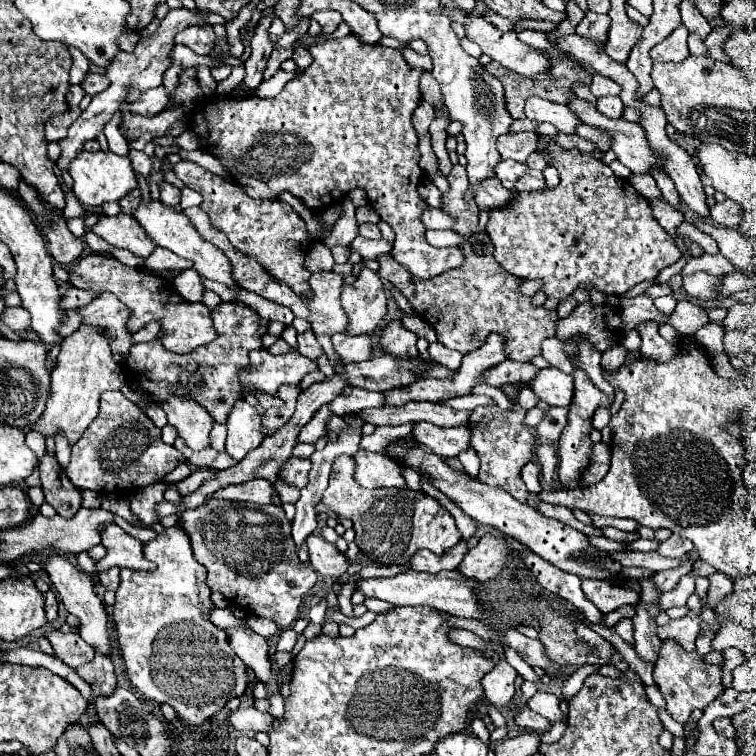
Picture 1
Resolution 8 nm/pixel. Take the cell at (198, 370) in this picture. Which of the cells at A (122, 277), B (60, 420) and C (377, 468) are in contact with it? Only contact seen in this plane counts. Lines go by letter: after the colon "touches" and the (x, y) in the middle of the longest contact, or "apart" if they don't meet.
A: touches (197, 347)
B: touches (125, 374)
C: apart

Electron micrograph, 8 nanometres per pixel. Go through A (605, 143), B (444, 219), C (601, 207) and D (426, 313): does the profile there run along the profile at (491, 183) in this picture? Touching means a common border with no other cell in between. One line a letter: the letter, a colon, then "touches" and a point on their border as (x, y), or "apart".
A: apart
B: apart
C: touches (506, 204)
D: touches (475, 202)

